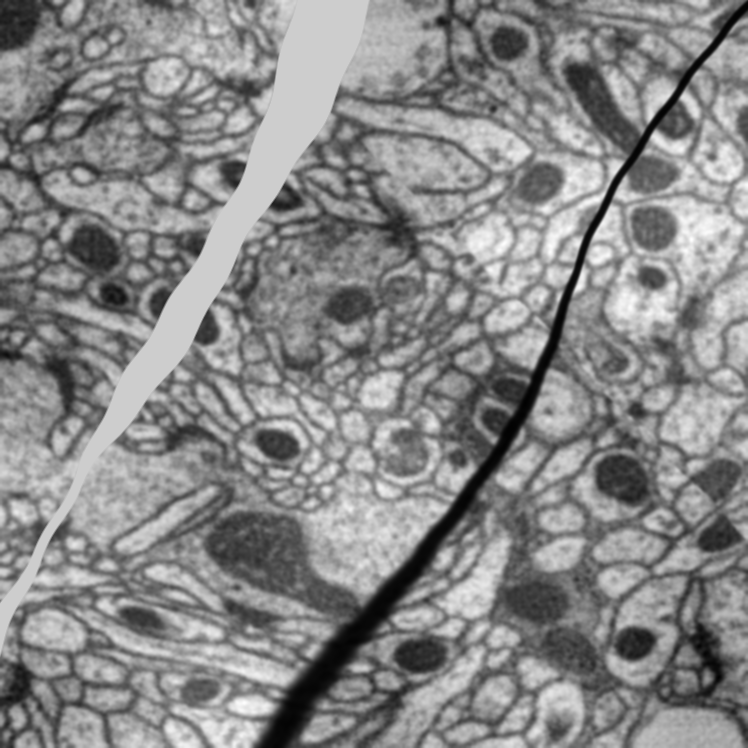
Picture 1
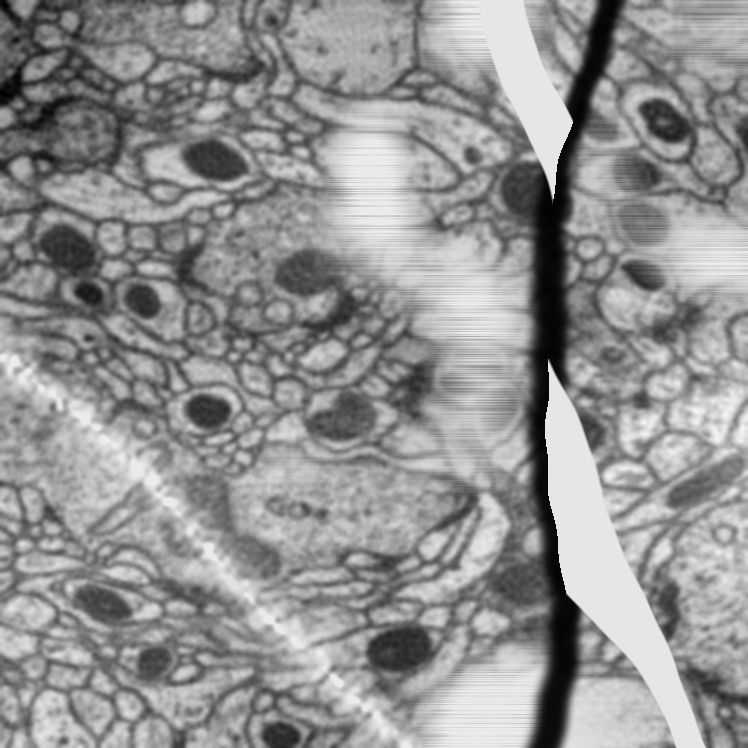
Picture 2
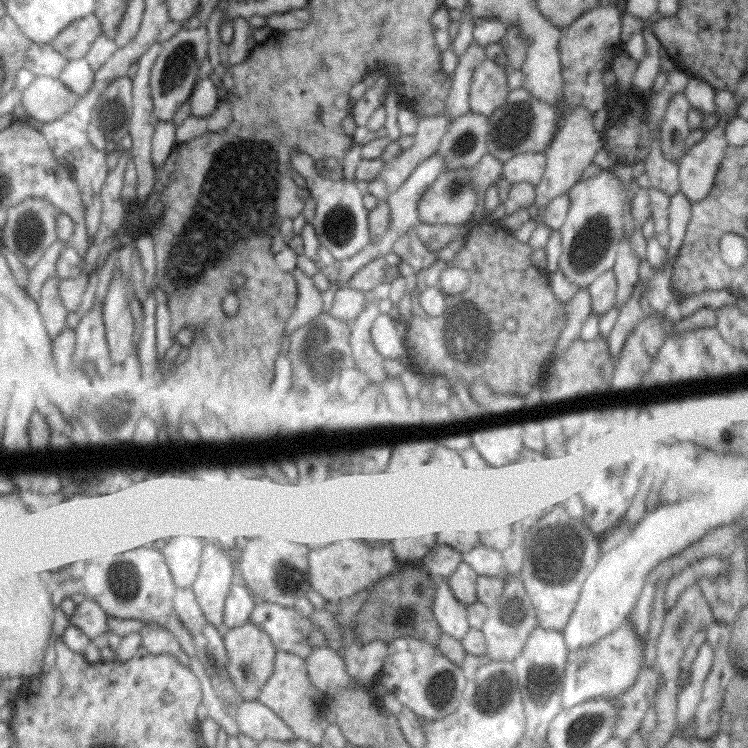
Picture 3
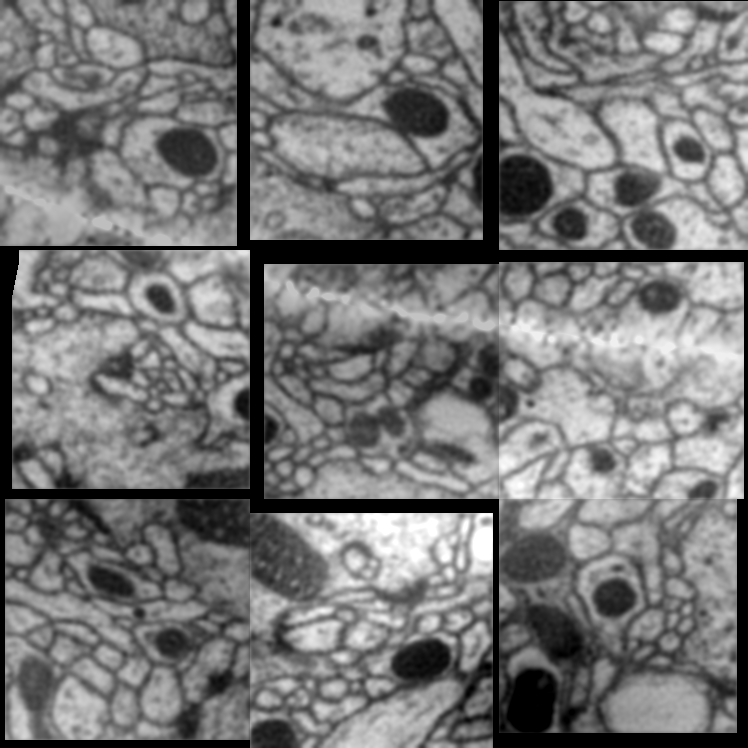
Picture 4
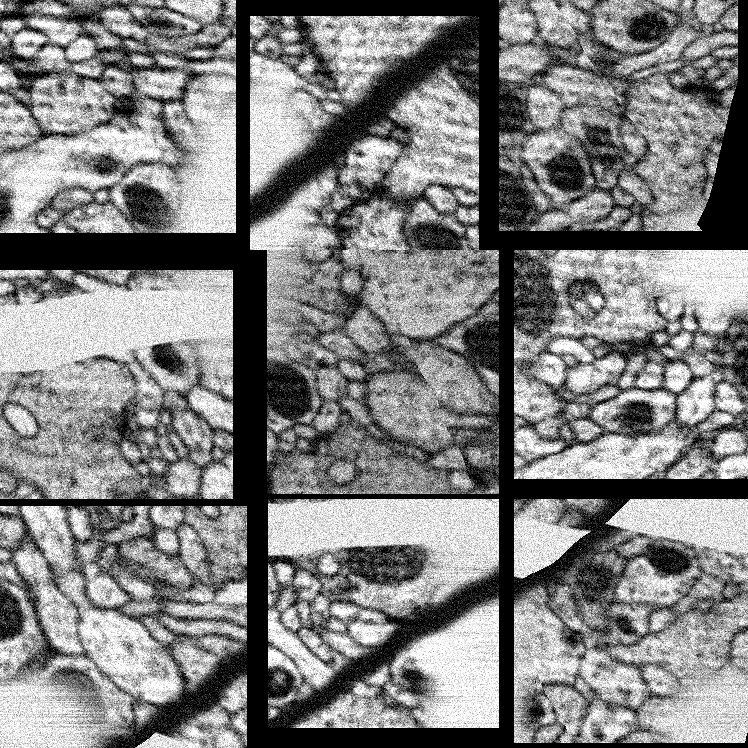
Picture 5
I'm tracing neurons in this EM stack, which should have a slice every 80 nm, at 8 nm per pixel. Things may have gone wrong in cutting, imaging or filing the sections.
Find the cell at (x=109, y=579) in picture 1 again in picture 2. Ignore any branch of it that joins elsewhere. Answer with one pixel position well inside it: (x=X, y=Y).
(x=35, y=563)

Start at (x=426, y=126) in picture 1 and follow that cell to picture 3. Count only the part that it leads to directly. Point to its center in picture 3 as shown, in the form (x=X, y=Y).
(x=610, y=483)

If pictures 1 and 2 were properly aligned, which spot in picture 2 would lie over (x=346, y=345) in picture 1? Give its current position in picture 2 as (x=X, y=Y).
(x=300, y=316)

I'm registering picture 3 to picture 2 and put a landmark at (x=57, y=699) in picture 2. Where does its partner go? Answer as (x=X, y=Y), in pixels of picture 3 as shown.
(x=83, y=5)

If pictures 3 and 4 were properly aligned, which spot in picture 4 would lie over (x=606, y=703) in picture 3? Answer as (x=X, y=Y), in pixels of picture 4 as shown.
(x=654, y=121)

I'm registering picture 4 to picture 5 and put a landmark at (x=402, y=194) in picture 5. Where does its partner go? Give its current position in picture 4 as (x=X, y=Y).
(x=241, y=681)

